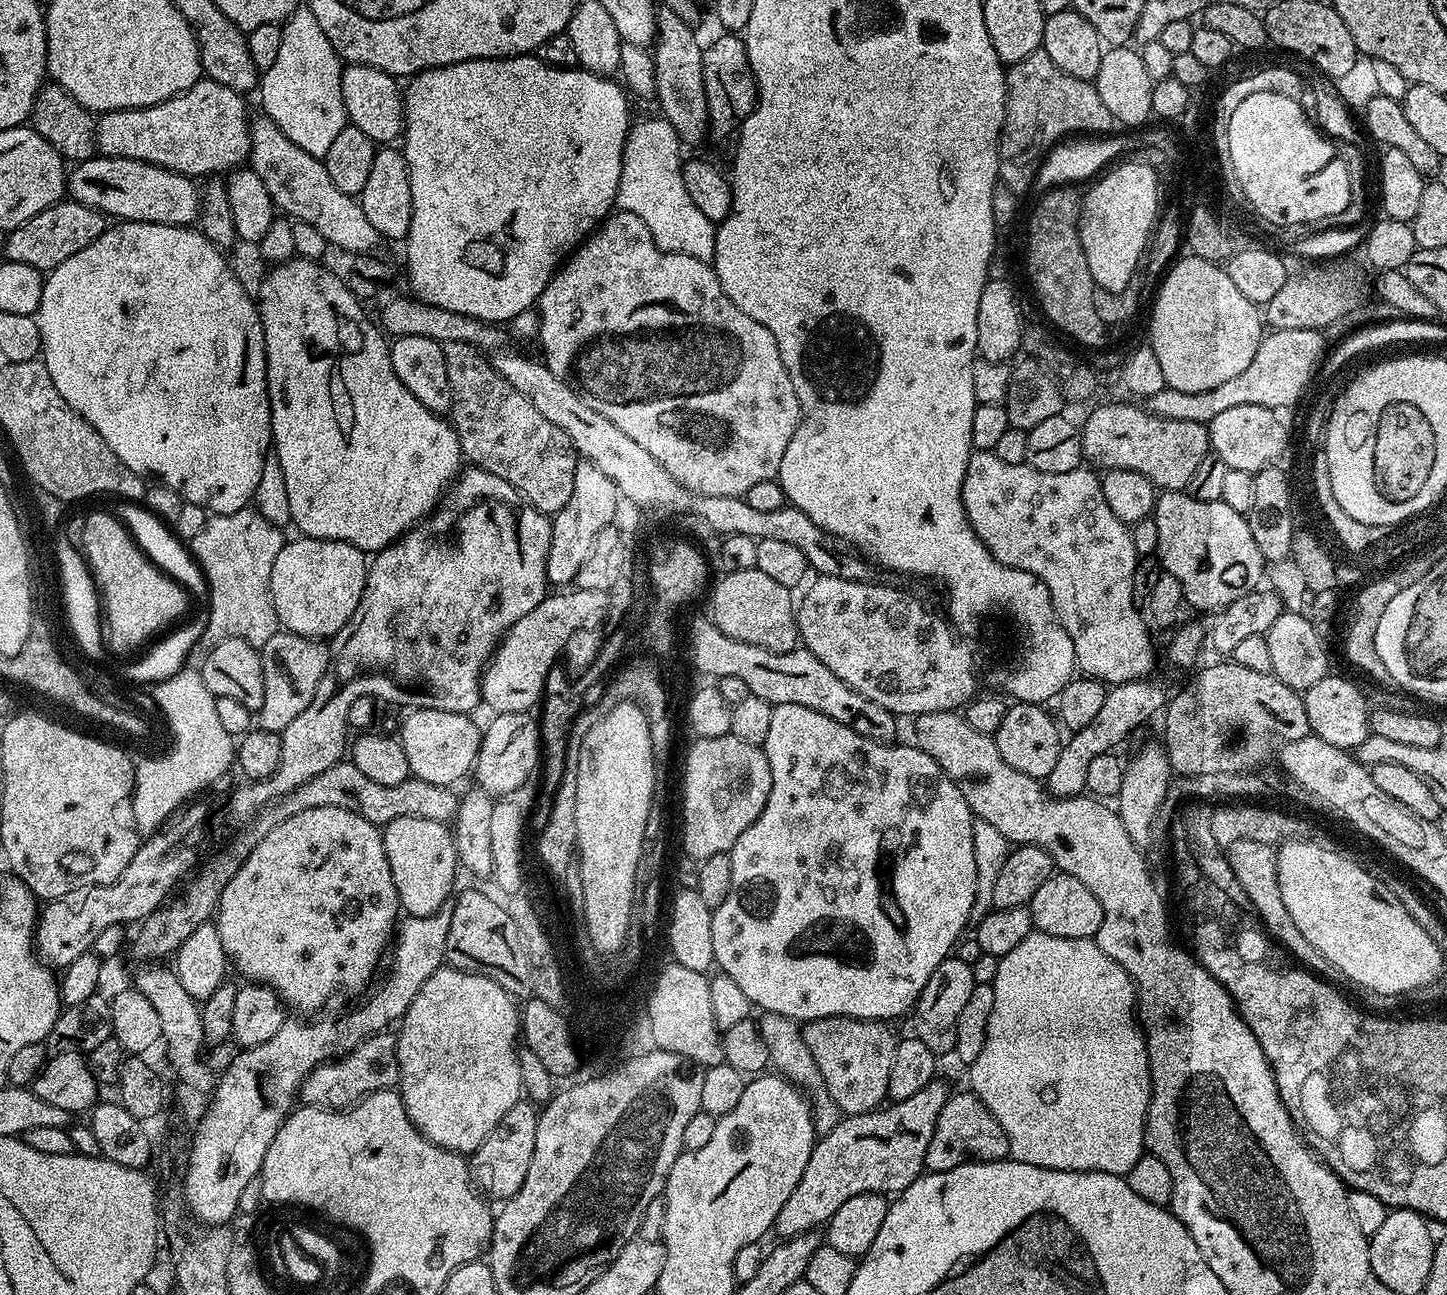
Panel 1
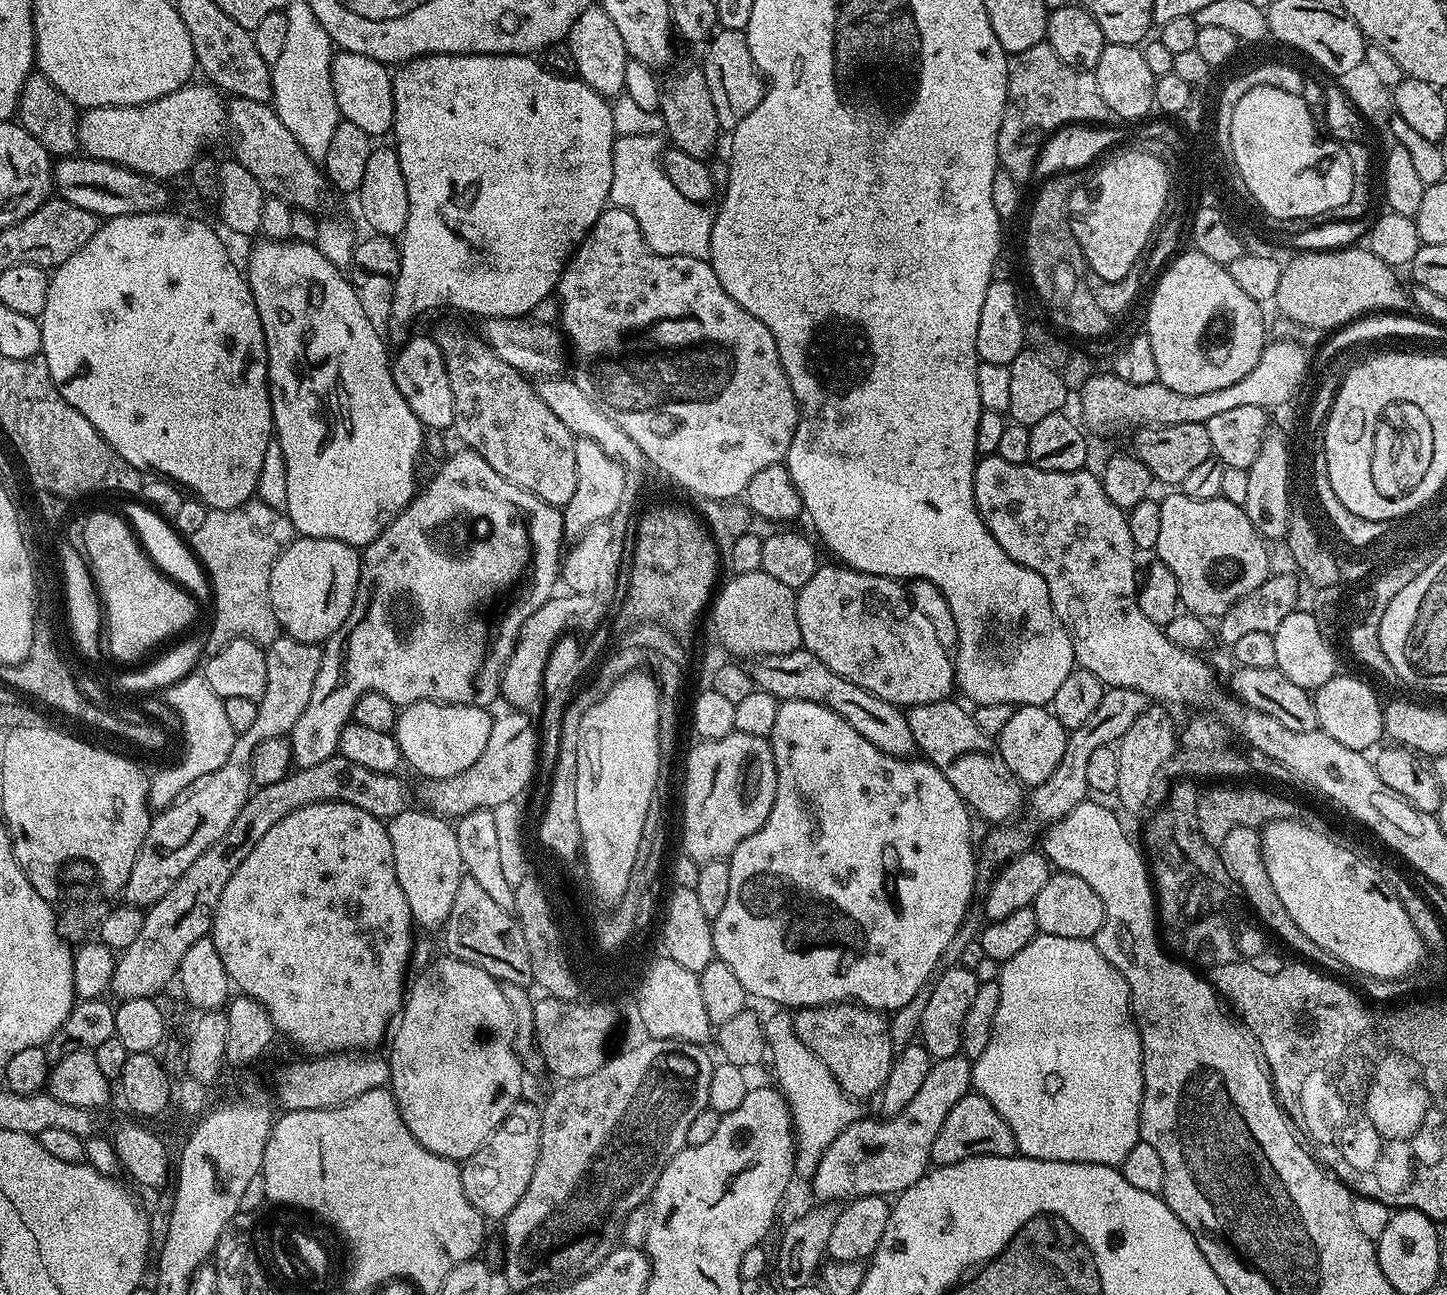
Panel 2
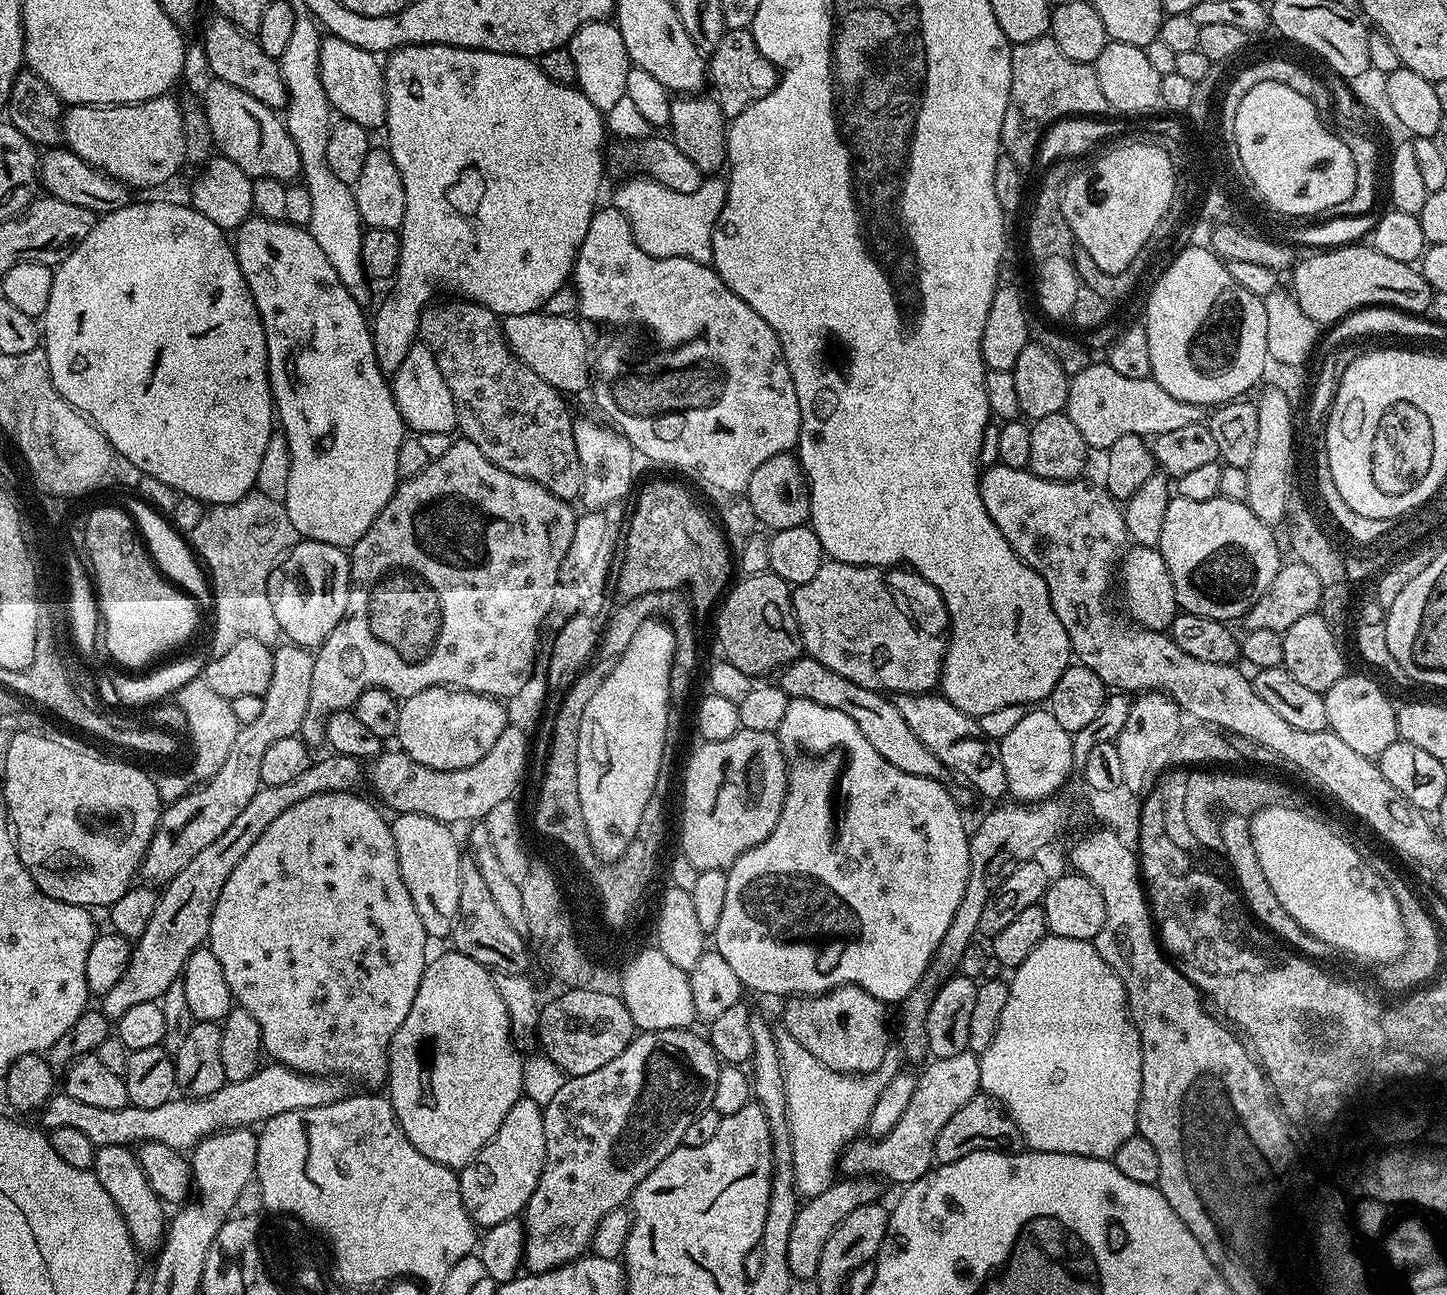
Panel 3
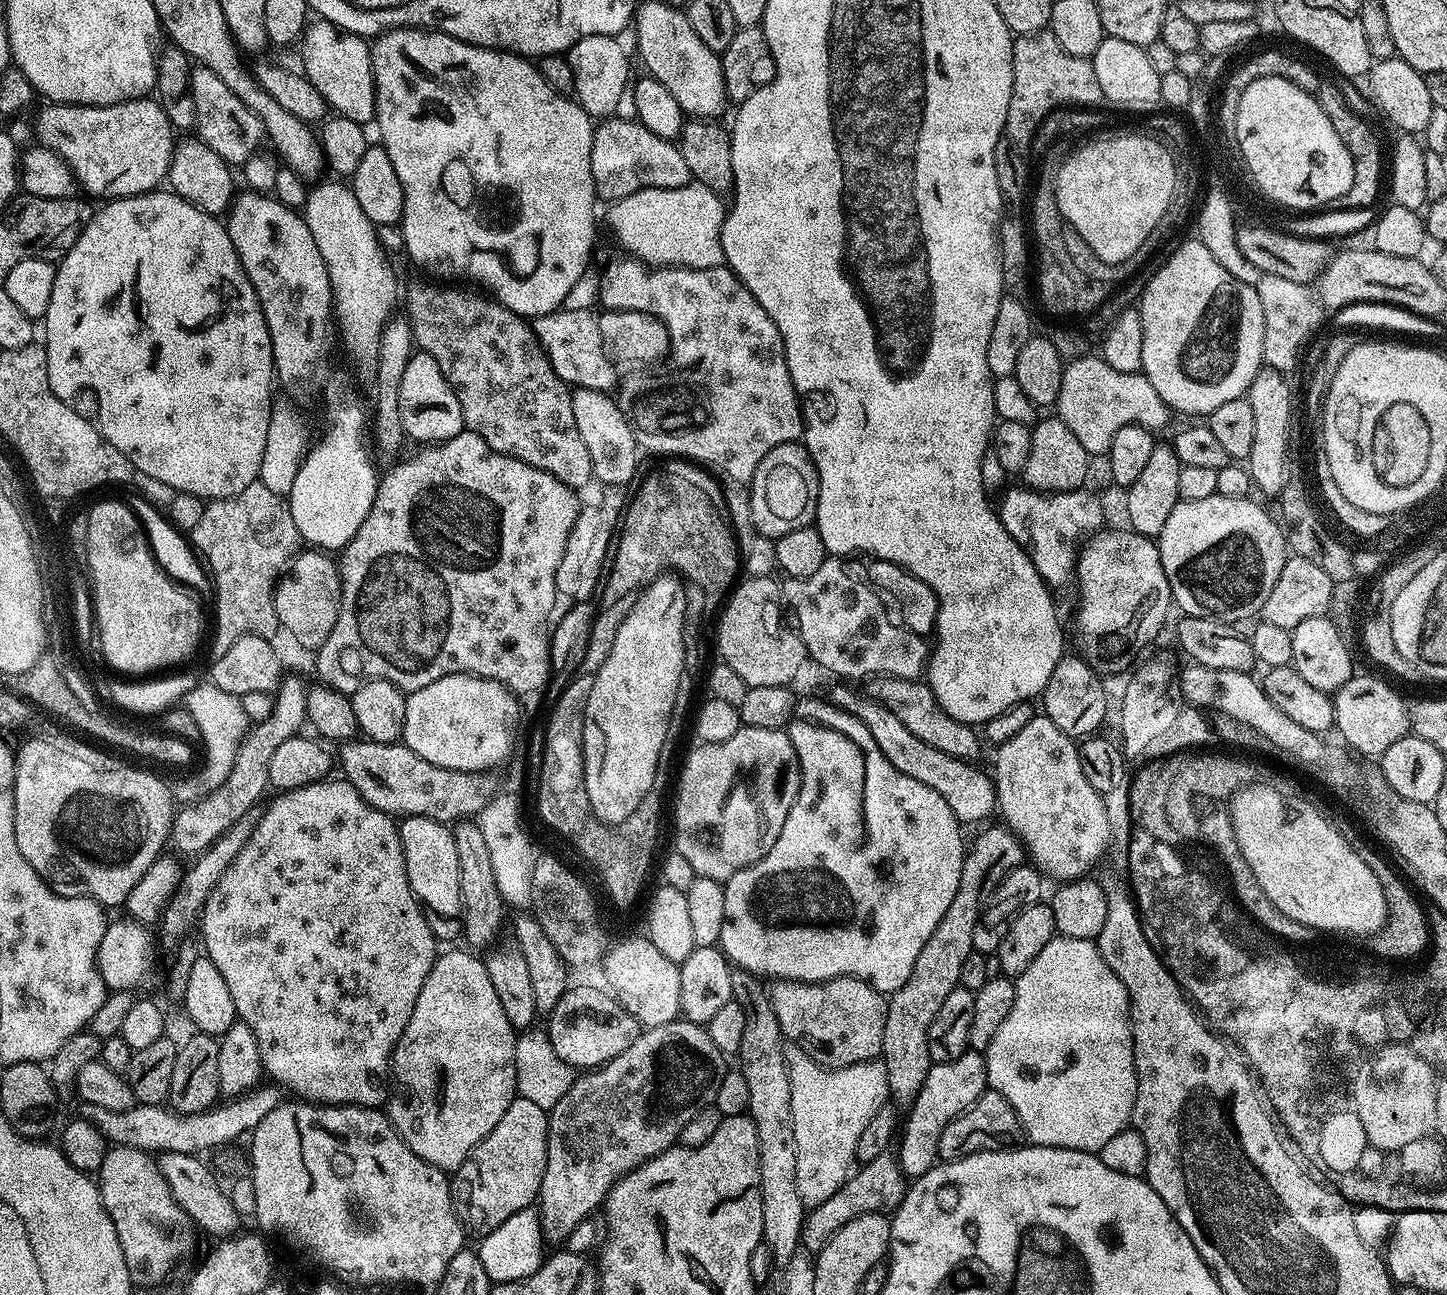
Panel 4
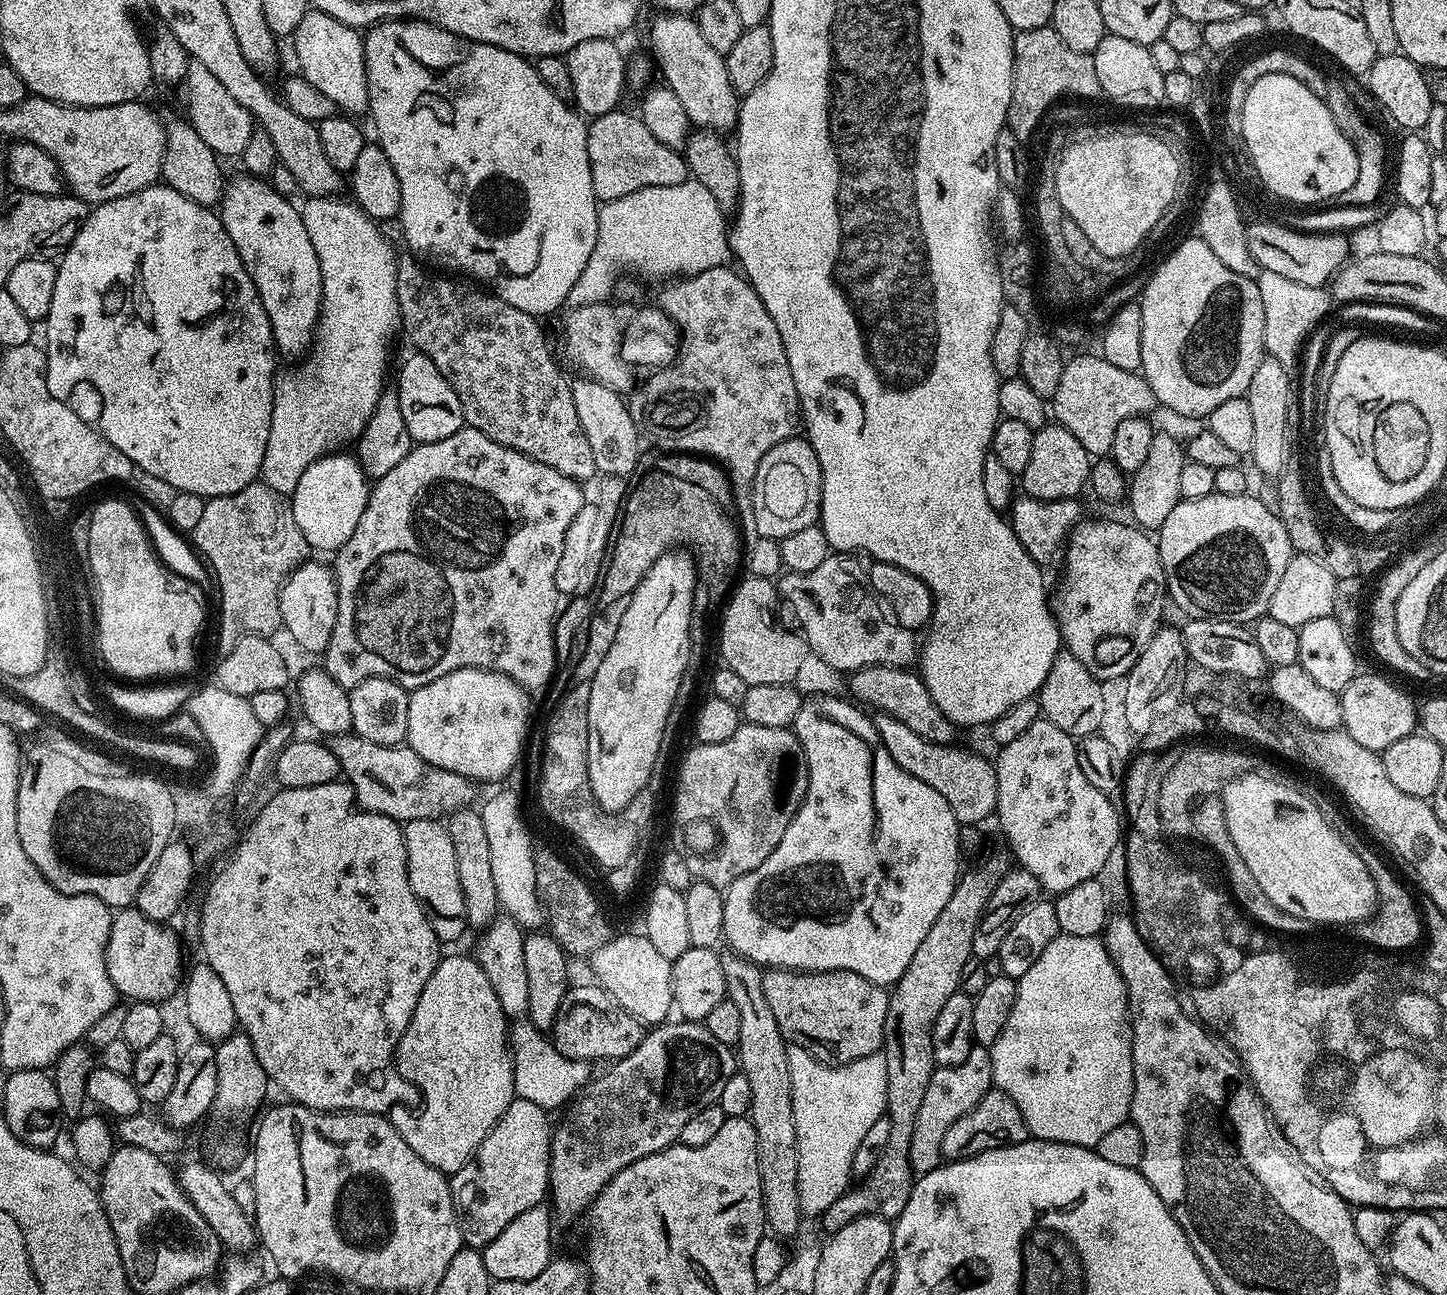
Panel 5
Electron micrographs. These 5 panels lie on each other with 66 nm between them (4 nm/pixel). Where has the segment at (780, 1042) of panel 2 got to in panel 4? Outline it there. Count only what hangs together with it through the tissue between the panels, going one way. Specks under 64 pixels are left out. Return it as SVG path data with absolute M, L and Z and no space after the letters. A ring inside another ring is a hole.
M791 1042L784 1046L784 1064L790 1078L794 1142L798 1142L798 1194L802 1194L805 1209L811 1210L848 1183L858 1137L880 1107L889 1103L888 1071L880 1058L845 1068L826 1068Z

